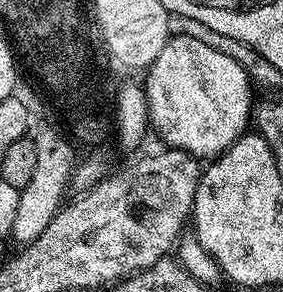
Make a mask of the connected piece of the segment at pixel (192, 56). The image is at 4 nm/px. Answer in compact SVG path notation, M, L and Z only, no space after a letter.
M181 32L178 38L170 37L145 76L149 121L152 129L161 133L166 147L186 150L198 160L212 160L246 133L254 112L254 87L249 73L231 56L223 56L223 52L215 52L215 48Z

